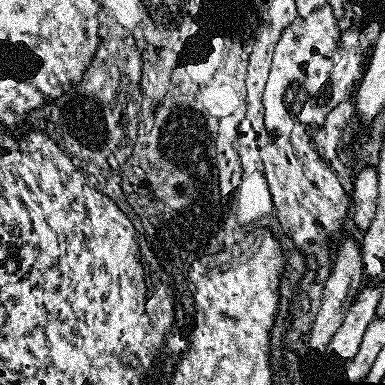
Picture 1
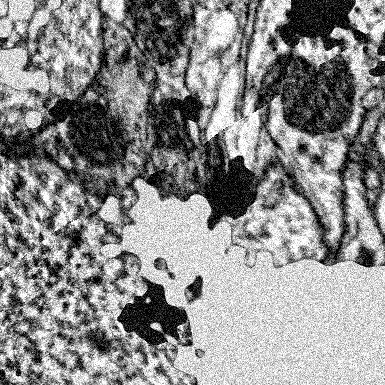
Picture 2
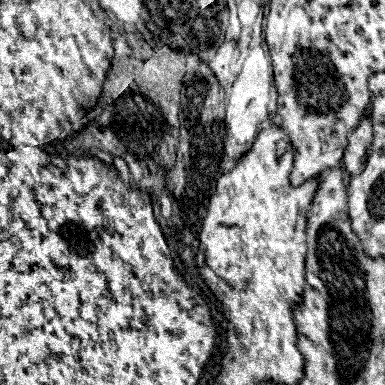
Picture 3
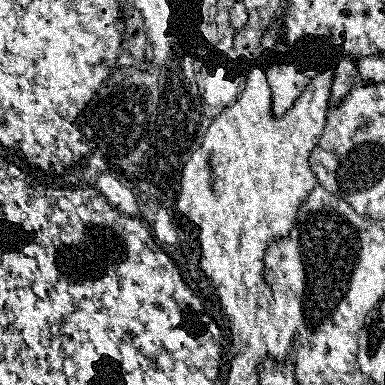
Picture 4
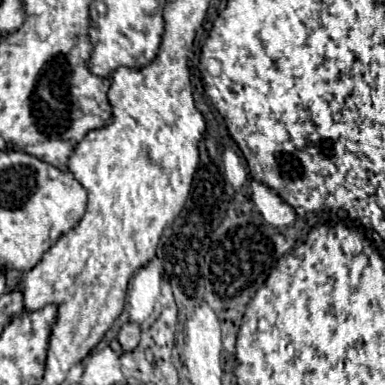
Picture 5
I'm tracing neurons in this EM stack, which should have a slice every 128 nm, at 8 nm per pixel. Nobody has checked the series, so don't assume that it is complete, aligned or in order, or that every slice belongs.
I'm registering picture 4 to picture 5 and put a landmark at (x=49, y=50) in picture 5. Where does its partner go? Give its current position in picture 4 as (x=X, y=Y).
(x=337, y=302)

